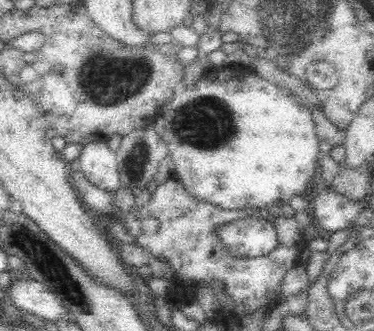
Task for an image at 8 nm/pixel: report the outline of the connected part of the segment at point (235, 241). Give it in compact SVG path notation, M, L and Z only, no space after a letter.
M249 217L233 221L219 229L219 237L225 243L225 251L237 259L251 259L269 255L277 247L279 231L271 219Z

